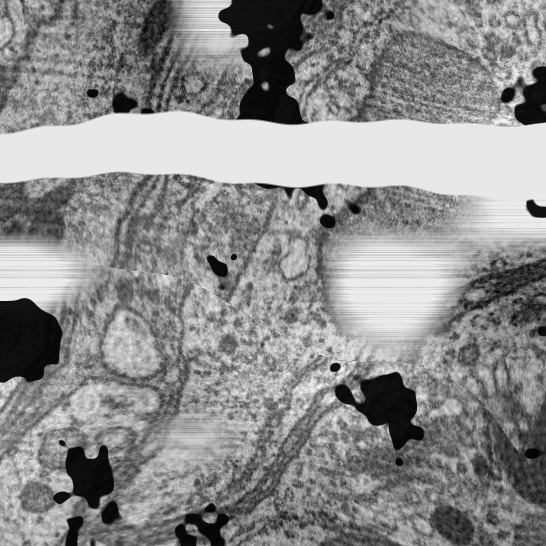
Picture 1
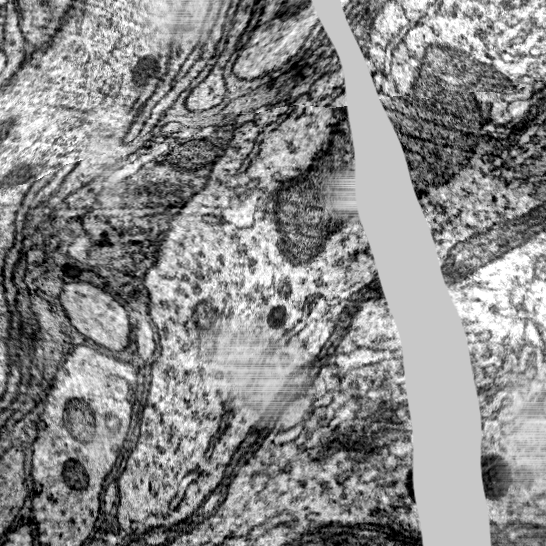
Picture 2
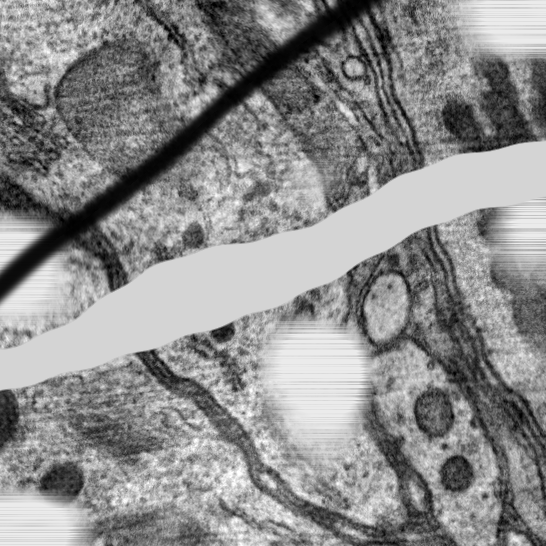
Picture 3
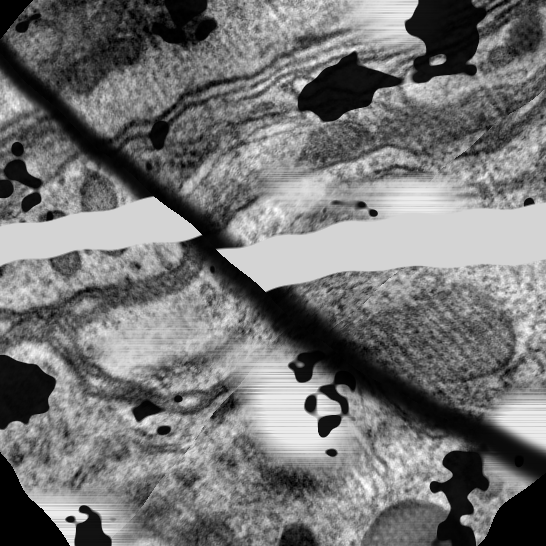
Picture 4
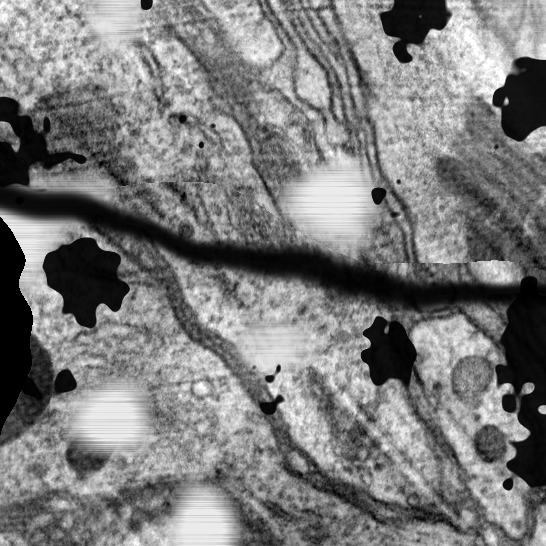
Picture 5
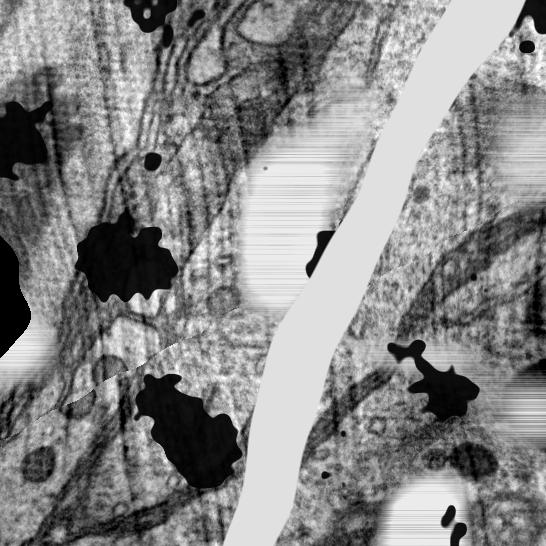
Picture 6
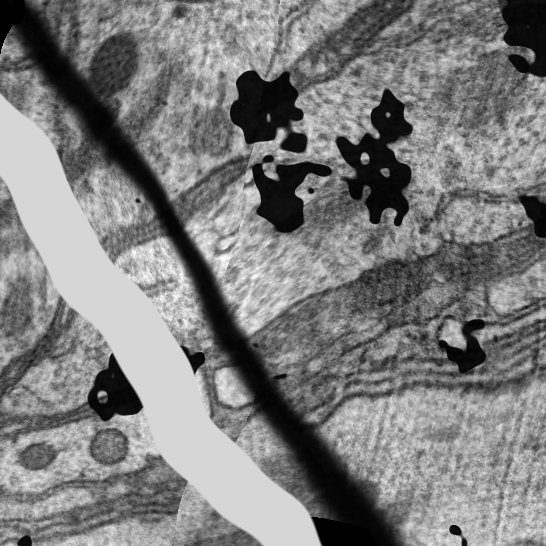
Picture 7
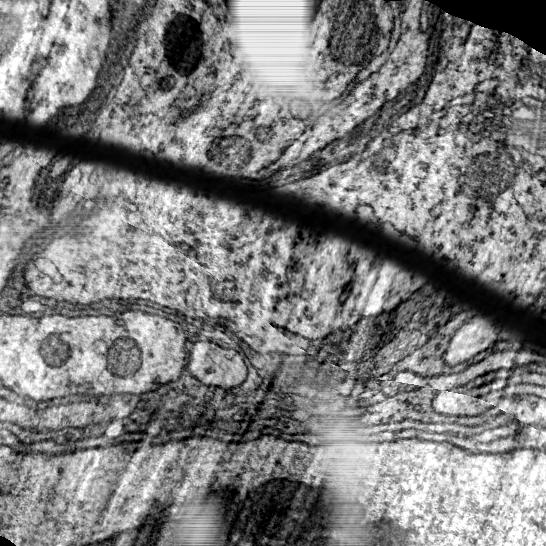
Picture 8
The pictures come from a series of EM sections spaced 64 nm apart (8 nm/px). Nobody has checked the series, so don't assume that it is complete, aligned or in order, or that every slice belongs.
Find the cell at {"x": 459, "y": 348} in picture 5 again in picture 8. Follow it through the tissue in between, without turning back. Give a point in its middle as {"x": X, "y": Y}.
{"x": 137, "y": 352}

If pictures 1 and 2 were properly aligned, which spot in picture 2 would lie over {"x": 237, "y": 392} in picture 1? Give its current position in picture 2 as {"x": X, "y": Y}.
{"x": 205, "y": 377}

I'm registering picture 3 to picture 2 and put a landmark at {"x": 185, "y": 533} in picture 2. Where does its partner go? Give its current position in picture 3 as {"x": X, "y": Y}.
{"x": 303, "y": 516}

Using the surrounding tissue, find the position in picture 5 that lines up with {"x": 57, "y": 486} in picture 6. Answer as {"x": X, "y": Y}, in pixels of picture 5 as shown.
{"x": 469, "y": 467}

